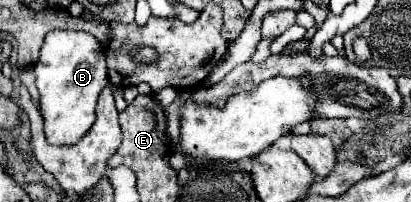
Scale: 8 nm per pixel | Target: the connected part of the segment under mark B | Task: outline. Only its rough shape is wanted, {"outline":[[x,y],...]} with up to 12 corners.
{"outline":[[51,30],[35,64],[47,142],[77,144],[109,84],[101,44]]}

